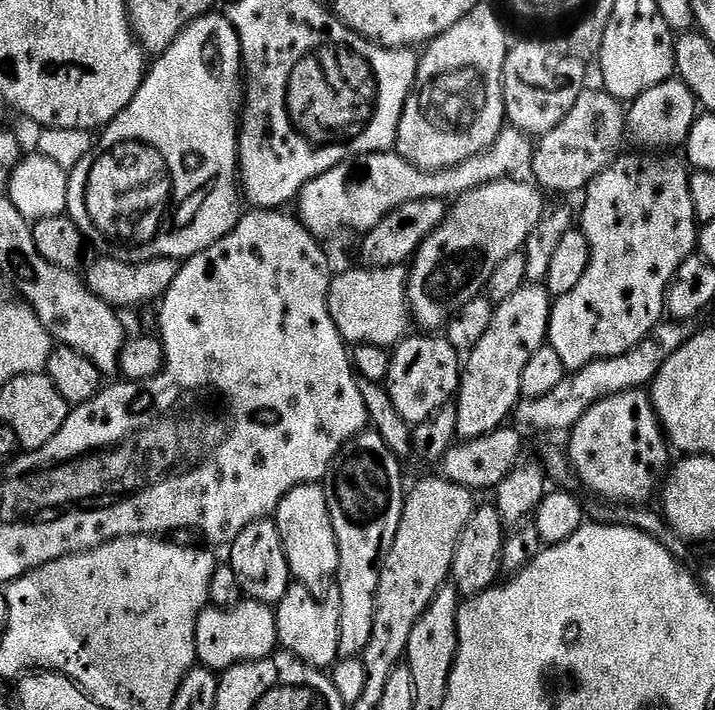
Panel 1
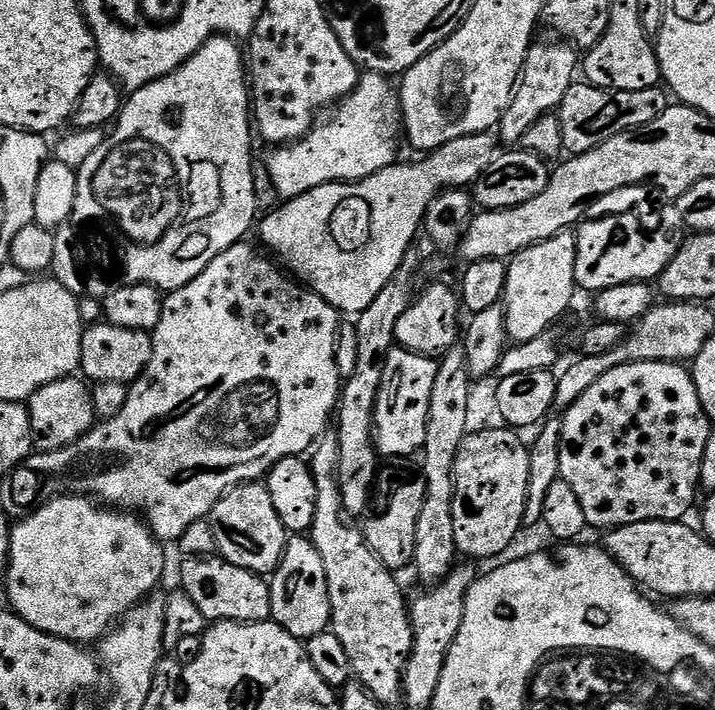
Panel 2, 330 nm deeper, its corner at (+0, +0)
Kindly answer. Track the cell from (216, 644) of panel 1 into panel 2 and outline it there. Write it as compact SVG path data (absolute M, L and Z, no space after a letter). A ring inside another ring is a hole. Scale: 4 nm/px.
M188 558L183 563L179 587L190 594L191 600L208 621L229 620L253 624L272 619L272 590L261 573L234 566L223 558Z

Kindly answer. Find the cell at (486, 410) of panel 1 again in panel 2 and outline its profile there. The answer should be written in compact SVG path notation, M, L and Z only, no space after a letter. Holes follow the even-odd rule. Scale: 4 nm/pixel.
M571 231L560 232L554 238L546 238L534 246L524 248L507 261L508 281L504 287L504 313L509 341L525 344L549 331L552 323L572 304L572 295L578 292L576 282L576 237Z

